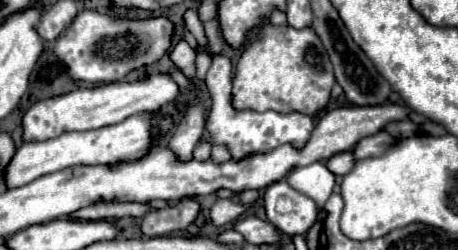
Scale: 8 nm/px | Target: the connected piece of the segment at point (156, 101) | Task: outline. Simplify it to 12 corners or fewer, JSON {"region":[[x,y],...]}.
{"region":[[169,73],[37,101],[23,141],[121,123],[179,97]]}

